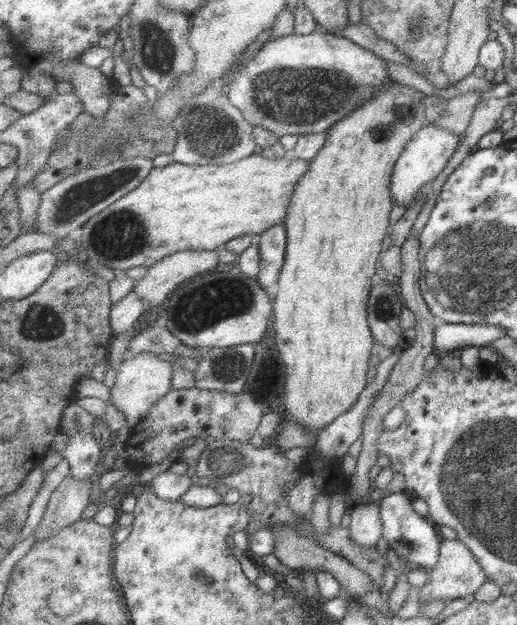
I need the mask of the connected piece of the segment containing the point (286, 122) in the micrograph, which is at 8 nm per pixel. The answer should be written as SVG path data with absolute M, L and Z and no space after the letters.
M314 30L309 34L294 33L268 40L243 67L231 77L228 98L254 126L263 126L278 136L326 132L336 122L350 116L356 108L374 100L377 91L393 82L386 59L348 38L333 36L326 30Z

